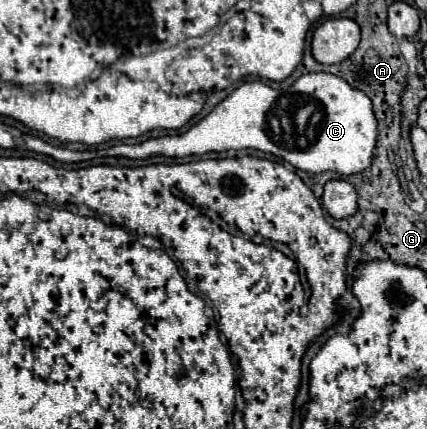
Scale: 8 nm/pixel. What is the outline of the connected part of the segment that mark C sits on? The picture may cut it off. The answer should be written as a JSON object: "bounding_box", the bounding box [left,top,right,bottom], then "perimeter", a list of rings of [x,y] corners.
{"bounding_box":[24,73,378,175],"perimeter":[[[330,73],[302,75],[294,85],[290,85],[284,91],[272,89],[262,81],[248,81],[248,83],[240,85],[238,89],[234,89],[232,95],[228,95],[220,105],[216,105],[216,109],[208,117],[204,117],[200,123],[190,127],[186,133],[148,139],[148,141],[138,143],[138,145],[116,145],[116,147],[110,147],[104,151],[80,153],[80,151],[70,151],[64,147],[50,145],[50,143],[46,143],[38,137],[32,137],[32,135],[24,136],[25,148],[28,151],[48,155],[48,157],[62,161],[62,163],[80,163],[80,161],[88,161],[94,157],[148,159],[154,155],[188,157],[188,155],[204,155],[204,153],[228,151],[228,149],[258,149],[258,151],[264,151],[264,153],[270,153],[276,157],[282,157],[284,161],[288,161],[296,169],[302,169],[308,173],[336,171],[338,175],[352,175],[352,173],[362,173],[364,169],[368,169],[372,165],[372,159],[374,159],[376,139],[378,139],[378,123],[376,123],[376,115],[374,115],[370,97],[364,91],[348,85],[342,77],[336,77]]]}

